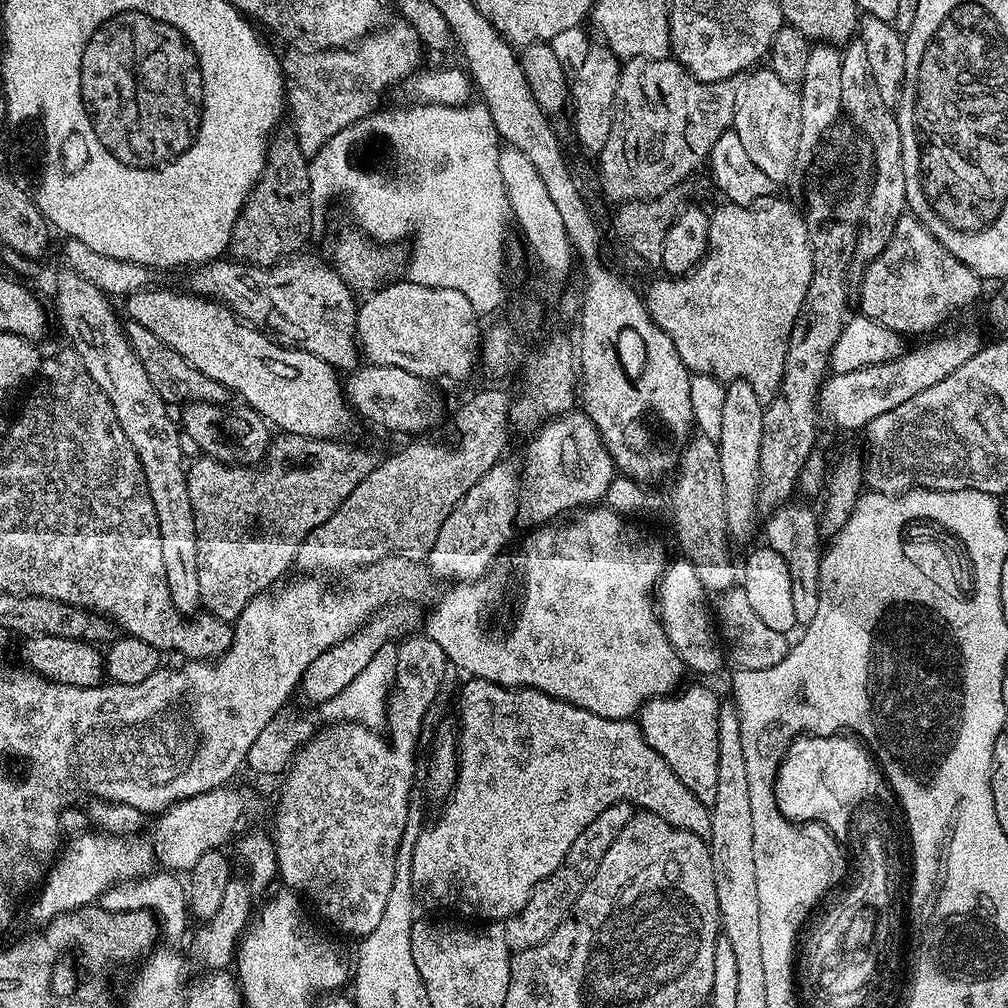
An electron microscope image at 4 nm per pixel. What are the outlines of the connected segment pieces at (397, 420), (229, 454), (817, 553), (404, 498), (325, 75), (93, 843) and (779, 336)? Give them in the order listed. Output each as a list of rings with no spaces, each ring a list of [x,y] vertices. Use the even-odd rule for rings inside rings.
[[[389,364],[357,366],[347,376],[343,381],[344,394],[353,413],[380,428],[389,428],[392,432],[428,434],[431,428],[438,427],[444,420],[444,404],[431,379],[410,374],[410,370],[398,370],[398,366]]]
[[[193,400],[183,405],[181,412],[184,413],[178,416],[179,427],[184,434],[194,438],[199,451],[209,460],[237,466],[259,465],[267,457],[268,446],[274,439],[270,425],[253,408],[232,407]]]
[[[789,502],[781,504],[769,516],[772,517],[769,518],[768,526],[764,530],[768,535],[767,547],[778,550],[778,554],[782,554],[782,558],[786,558],[786,570],[790,570],[790,595],[794,602],[794,618],[797,625],[807,626],[810,622],[814,622],[814,614],[818,614],[818,594],[820,593],[820,558],[822,555],[820,543],[822,543],[822,537],[817,513],[811,512],[804,504]]]
[[[488,388],[485,392],[477,394],[473,400],[468,400],[460,408],[460,413],[456,416],[456,428],[460,431],[460,441],[451,448],[448,444],[435,444],[434,441],[428,440],[432,438],[416,438],[413,444],[408,444],[405,448],[397,450],[393,456],[388,456],[385,460],[381,459],[376,467],[372,469],[370,474],[366,474],[366,478],[362,478],[362,482],[358,482],[358,486],[354,486],[354,490],[344,499],[342,506],[338,506],[338,510],[334,510],[334,514],[330,518],[326,518],[326,522],[322,522],[322,526],[318,526],[306,538],[306,542],[302,542],[302,546],[296,555],[295,567],[301,568],[304,574],[324,574],[320,572],[344,572],[343,574],[351,574],[357,570],[370,567],[371,564],[377,564],[383,560],[389,560],[392,557],[403,557],[413,562],[427,561],[430,550],[434,546],[434,542],[438,538],[438,530],[442,530],[442,522],[446,522],[446,518],[450,518],[452,511],[458,506],[458,502],[462,502],[462,498],[466,498],[466,490],[470,490],[470,486],[474,486],[474,482],[478,482],[478,478],[482,478],[482,474],[486,474],[486,470],[490,470],[495,464],[501,463],[504,451],[508,448],[508,428],[510,429],[510,396],[507,396],[500,388]]]
[[[397,22],[388,32],[373,30],[363,40],[347,48],[326,48],[323,50],[296,50],[282,60],[286,81],[286,108],[292,112],[290,127],[296,141],[300,143],[302,154],[312,157],[319,148],[336,140],[336,135],[344,127],[358,122],[381,107],[380,95],[395,84],[403,85],[421,67],[420,51],[422,45],[418,34],[405,22]]]
[[[80,834],[71,842],[68,849],[53,863],[40,892],[40,916],[44,922],[51,921],[65,912],[75,912],[95,905],[96,900],[111,884],[120,884],[123,880],[143,877],[146,869],[140,859],[144,848],[140,844],[132,845],[124,838],[109,838],[104,834]]]
[[[780,199],[751,208],[741,204],[721,203],[721,208],[711,213],[708,249],[696,271],[656,280],[646,291],[649,314],[674,342],[674,350],[678,350],[678,358],[682,358],[689,373],[712,376],[721,382],[750,382],[750,386],[754,386],[754,394],[758,394],[761,404],[765,406],[776,397],[776,391],[780,389],[786,366],[788,339],[814,274],[814,254],[801,209],[797,205],[795,208],[788,200]]]

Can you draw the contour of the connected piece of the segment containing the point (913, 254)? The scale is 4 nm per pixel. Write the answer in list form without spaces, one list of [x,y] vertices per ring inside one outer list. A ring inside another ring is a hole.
[[[911,214],[898,218],[890,242],[880,254],[867,261],[865,268],[868,269],[860,280],[859,311],[901,334],[936,328],[955,312],[970,307],[980,296],[982,277],[954,258],[921,220]]]

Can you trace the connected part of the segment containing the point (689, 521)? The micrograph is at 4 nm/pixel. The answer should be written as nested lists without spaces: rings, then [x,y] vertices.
[[[699,434],[689,439],[680,453],[680,462],[674,473],[672,484],[672,520],[676,523],[676,540],[680,543],[683,559],[689,560],[702,578],[702,586],[709,594],[719,594],[737,587],[742,580],[742,572],[732,561],[728,549],[730,537],[726,522],[726,502],[724,501],[724,479],[722,462],[717,441]]]

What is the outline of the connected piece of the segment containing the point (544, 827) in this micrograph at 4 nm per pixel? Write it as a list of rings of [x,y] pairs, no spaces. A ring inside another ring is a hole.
[[[475,678],[467,681],[469,684],[460,692],[460,720],[458,719],[458,747],[460,749],[460,773],[456,779],[456,785],[452,795],[447,797],[444,809],[440,817],[421,834],[416,840],[416,845],[410,848],[412,853],[412,887],[420,892],[432,904],[440,908],[449,908],[452,912],[461,912],[464,916],[473,916],[476,922],[507,922],[520,915],[526,906],[526,902],[539,884],[554,870],[558,870],[563,864],[574,838],[606,810],[606,806],[617,804],[627,800],[637,809],[652,812],[658,818],[670,822],[670,826],[686,830],[695,836],[705,838],[712,834],[712,813],[709,805],[698,802],[690,790],[682,784],[670,770],[666,758],[658,754],[658,750],[651,748],[635,719],[611,720],[610,718],[598,718],[598,714],[590,714],[590,710],[582,710],[573,704],[567,704],[565,700],[557,700],[554,696],[548,696],[545,692],[539,692],[533,688],[504,688],[489,680]]]

